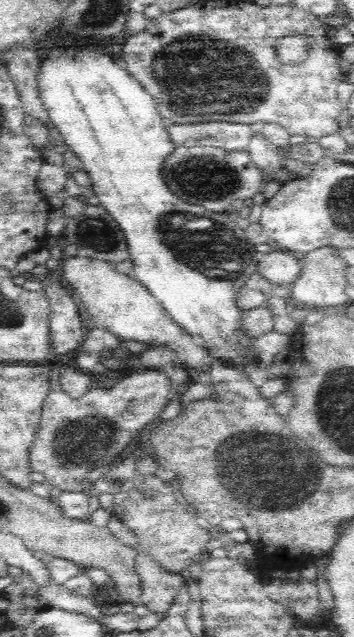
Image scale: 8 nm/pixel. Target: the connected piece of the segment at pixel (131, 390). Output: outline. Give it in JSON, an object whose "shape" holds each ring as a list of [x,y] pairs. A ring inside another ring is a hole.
{"shape":[[[142,368],[119,379],[109,389],[91,385],[77,398],[62,391],[59,381],[52,381],[50,385],[37,423],[37,437],[29,446],[30,469],[43,474],[53,488],[85,493],[92,485],[89,475],[93,469],[106,468],[131,441],[142,440],[150,426],[160,419],[171,399],[172,387],[170,379],[161,370],[150,368]]]}

